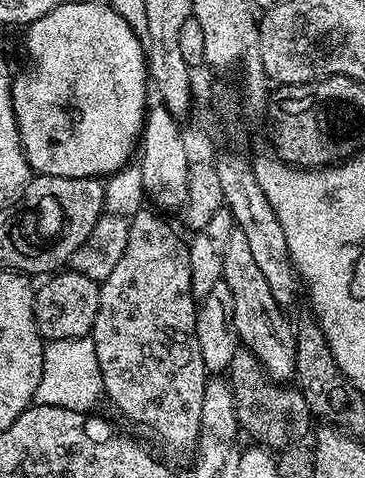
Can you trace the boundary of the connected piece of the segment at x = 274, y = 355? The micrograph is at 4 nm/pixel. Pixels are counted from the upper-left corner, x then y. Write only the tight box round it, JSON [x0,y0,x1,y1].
[222,227,296,383]

